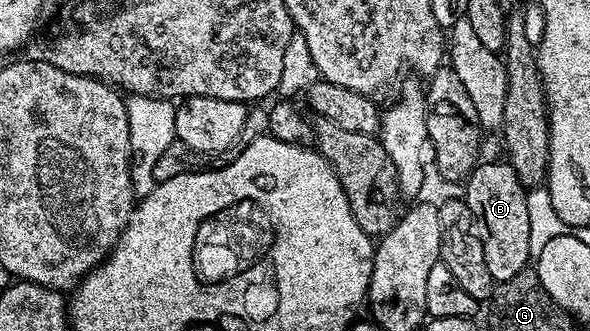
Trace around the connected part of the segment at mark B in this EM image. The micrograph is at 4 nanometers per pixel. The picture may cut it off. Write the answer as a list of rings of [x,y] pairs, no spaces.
[[[507,162],[501,164],[478,163],[464,181],[465,205],[471,210],[473,220],[477,223],[477,233],[483,242],[483,254],[487,257],[487,270],[491,270],[494,282],[515,278],[530,263],[530,219],[527,214],[527,189],[519,182],[515,170]]]

